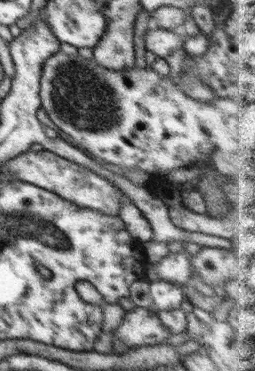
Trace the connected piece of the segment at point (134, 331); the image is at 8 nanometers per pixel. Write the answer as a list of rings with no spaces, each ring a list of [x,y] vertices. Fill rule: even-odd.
[[[136,308],[123,315],[122,322],[113,332],[114,338],[122,340],[124,347],[136,349],[138,345],[156,345],[169,337],[166,327],[155,312],[148,308]]]

